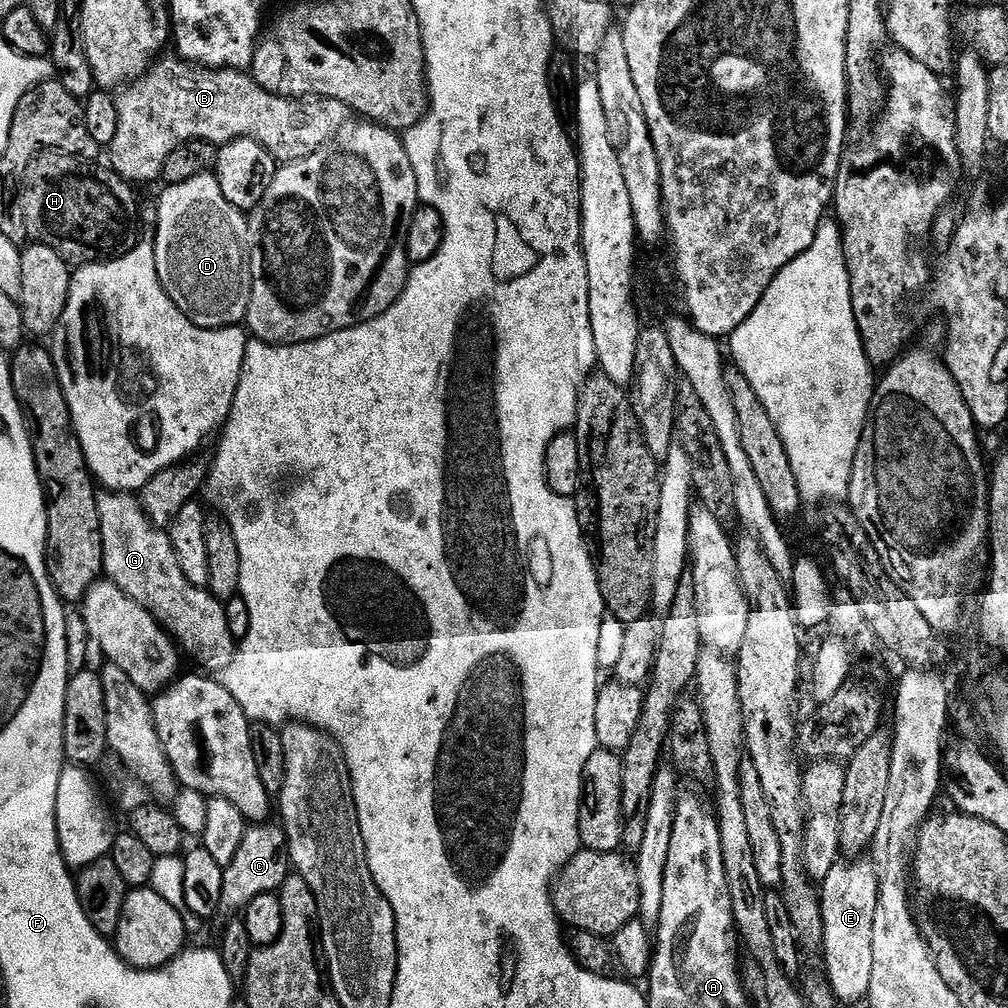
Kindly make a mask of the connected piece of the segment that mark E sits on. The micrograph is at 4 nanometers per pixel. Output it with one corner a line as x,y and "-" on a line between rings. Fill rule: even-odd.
838,862
834,870
822,881
820,909
824,915
824,942
822,953
828,966
826,975
832,984
833,993
840,1002
860,1000
868,996
874,974
874,916
878,910
879,879
871,863

